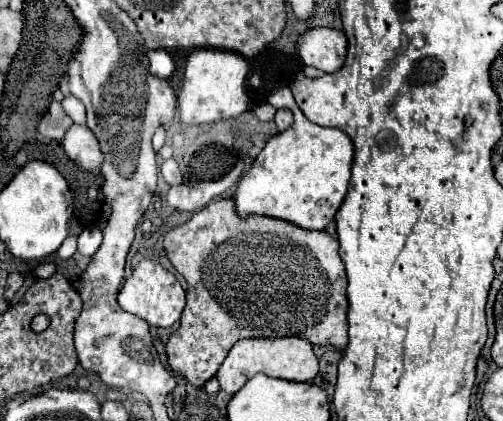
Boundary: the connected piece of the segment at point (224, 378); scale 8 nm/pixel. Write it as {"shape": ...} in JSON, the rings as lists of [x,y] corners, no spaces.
{"shape":[[[248,338],[238,340],[232,346],[216,378],[220,382],[220,388],[232,396],[258,372],[292,382],[310,382],[318,374],[318,358],[312,352],[312,344],[304,338]]]}

